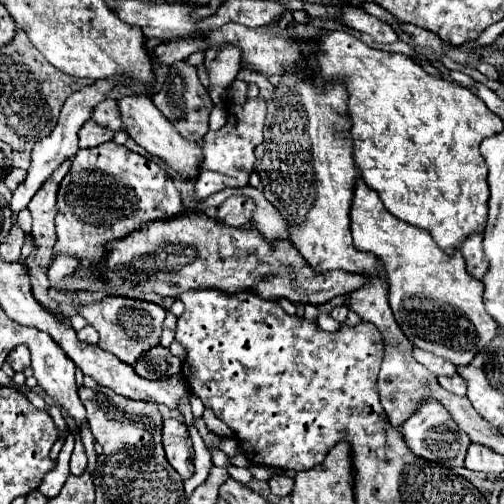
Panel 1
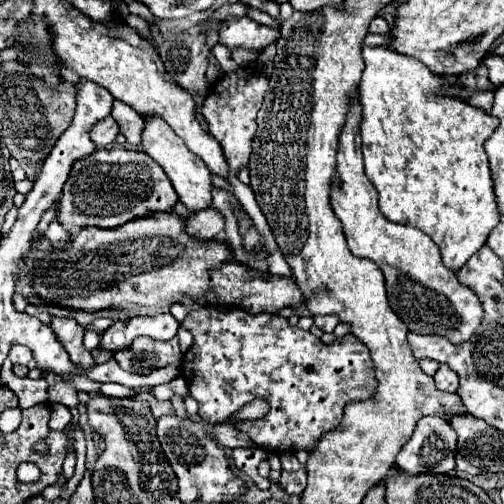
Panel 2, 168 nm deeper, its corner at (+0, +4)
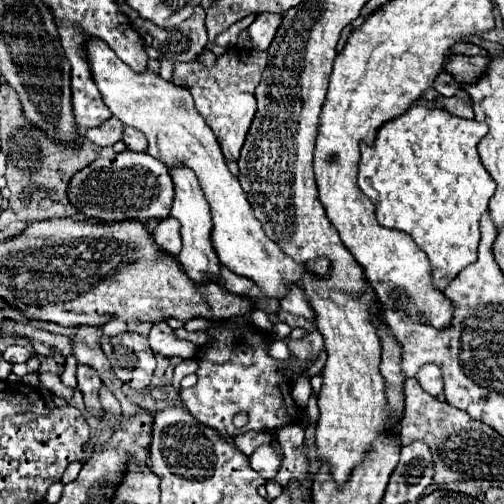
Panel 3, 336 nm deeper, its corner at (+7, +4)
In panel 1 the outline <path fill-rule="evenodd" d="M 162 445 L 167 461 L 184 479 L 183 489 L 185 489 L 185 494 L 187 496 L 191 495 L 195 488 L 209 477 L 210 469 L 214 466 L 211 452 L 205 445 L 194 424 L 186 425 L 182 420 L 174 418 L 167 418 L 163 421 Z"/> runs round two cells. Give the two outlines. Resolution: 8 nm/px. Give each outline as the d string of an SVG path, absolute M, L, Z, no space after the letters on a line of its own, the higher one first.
M167 418L163 421L162 445L167 461L187 480L194 473L194 450L189 429L182 420Z
M194 424L187 425L187 429L189 429L189 436L191 437L191 441L193 444L193 467L194 473L187 480L184 480L183 489L185 489L185 494L187 496L191 495L195 488L197 488L201 483L207 480L209 477L210 469L213 467L211 452L205 445L203 439L199 435L199 432Z

